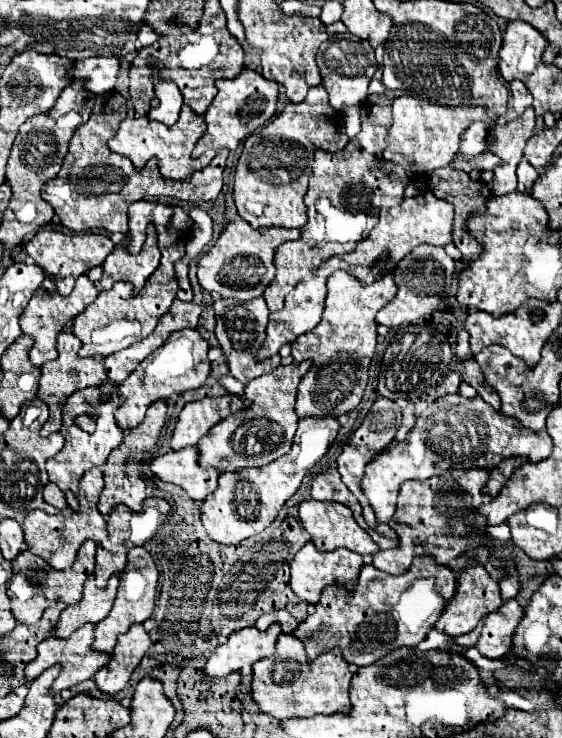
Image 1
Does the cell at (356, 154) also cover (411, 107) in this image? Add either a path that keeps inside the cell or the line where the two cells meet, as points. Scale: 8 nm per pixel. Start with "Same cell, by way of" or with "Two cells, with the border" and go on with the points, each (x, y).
Two cells, with the border (384, 152), (384, 150), (387, 148), (386, 138), (388, 132), (390, 131), (391, 123), (393, 123), (393, 108), (391, 107), (390, 102)

